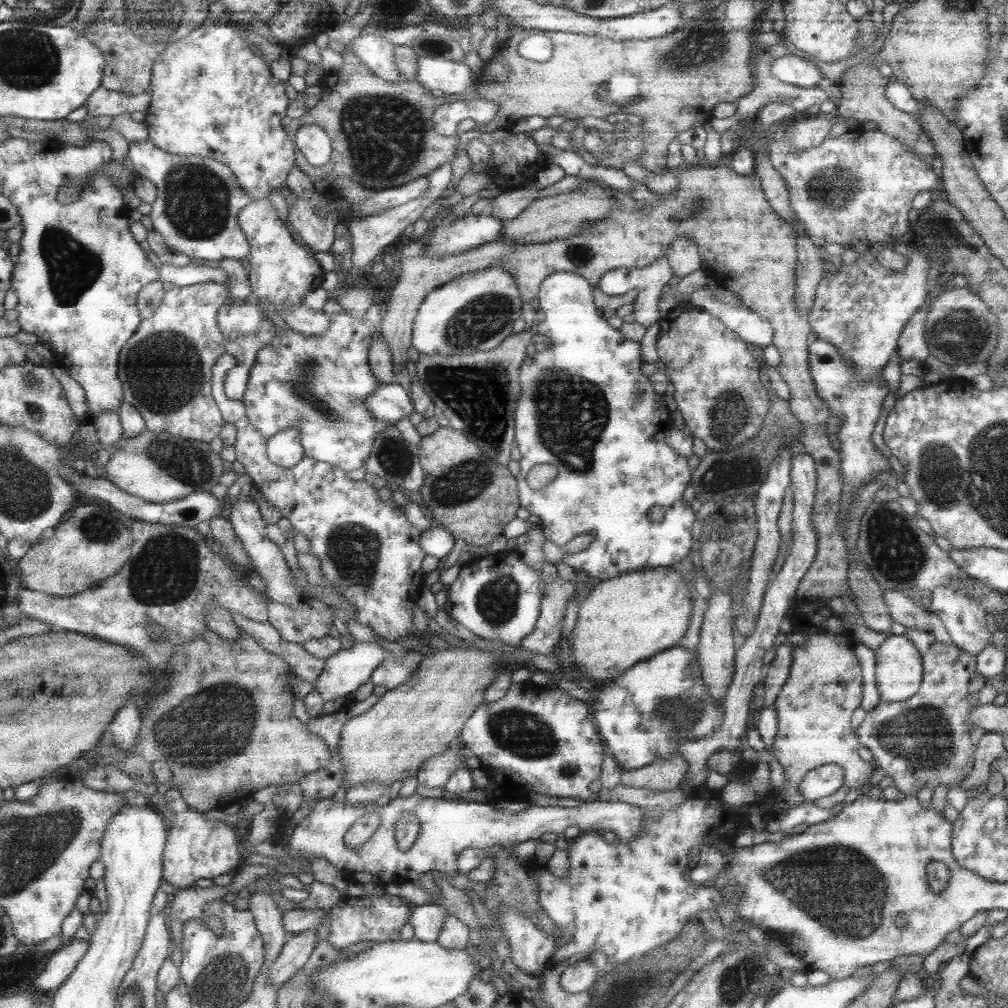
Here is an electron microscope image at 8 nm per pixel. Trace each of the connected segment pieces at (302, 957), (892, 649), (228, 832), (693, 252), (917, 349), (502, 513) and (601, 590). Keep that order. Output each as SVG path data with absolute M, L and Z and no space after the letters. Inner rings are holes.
M317 929L289 938L275 964L268 968L268 979L273 980L273 985L280 990L307 964L318 944Z
M905 635L885 637L875 652L875 682L883 702L911 698L922 677L921 657Z
M175 786L168 788L165 795L168 810L172 812L174 819L170 825L168 845L164 853L164 881L179 890L190 889L195 887L197 880L211 881L229 871L236 872L242 865L243 857L239 852L241 842L231 824L211 821L201 812L192 809Z
M676 238L669 244L664 255L675 276L675 282L697 270L697 268L701 268L700 252L697 245L690 238Z
M928 301L924 302L902 326L902 331L896 340L894 353L899 361L915 360L923 362L928 355L928 348L923 338L923 319L928 309Z
M449 426L422 438L418 445L426 474L420 494L423 507L432 513L432 520L441 523L456 539L475 547L491 544L503 535L521 508L517 476L506 466L489 460L475 441Z
M657 567L657 568L643 568L643 570L631 571L629 573L623 573L607 580L600 581L599 583L592 582L592 589L588 592L588 595L580 601L580 605L577 611L577 619L575 626L567 638L570 640L569 654L571 654L571 660L576 664L577 671L580 672L580 676L585 678L591 678L598 685L609 679L615 679L624 670L631 668L634 664L641 661L648 660L650 657L655 656L659 652L663 652L666 649L677 646L679 640L685 630L687 630L687 623L691 614L691 597L689 589L687 589L687 583L685 579L675 572L672 568Z

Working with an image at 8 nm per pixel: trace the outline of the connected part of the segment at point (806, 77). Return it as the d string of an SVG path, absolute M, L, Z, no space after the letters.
M789 54L775 58L770 62L768 71L775 80L799 88L815 87L823 77L815 63L801 55Z

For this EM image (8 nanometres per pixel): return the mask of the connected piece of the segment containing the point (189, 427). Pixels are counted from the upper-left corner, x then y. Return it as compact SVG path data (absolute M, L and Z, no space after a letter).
M204 282L191 286L173 287L166 292L162 305L151 318L143 318L135 335L121 349L120 378L124 382L124 403L133 404L146 420L146 429L153 434L165 432L187 440L210 443L221 435L228 423L223 420L212 396L213 366L224 354L236 358L236 366L225 380L226 397L230 400L244 401L251 370L257 363L258 352L276 335L273 322L264 317L263 328L257 333L237 340L229 340L221 332L219 310L230 302L230 288L225 284Z

